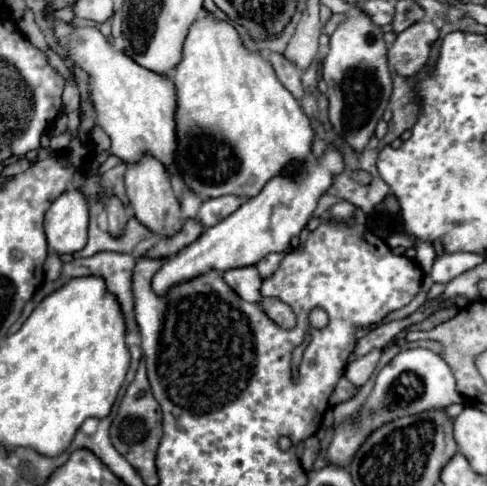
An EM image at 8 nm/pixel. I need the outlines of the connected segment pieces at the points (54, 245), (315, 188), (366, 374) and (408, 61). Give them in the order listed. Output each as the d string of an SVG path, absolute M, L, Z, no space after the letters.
M68 190L58 196L46 212L44 232L48 248L58 256L82 250L88 234L88 204L84 194Z
M330 148L322 158L306 162L298 176L272 178L258 196L246 200L234 214L208 228L196 242L192 242L192 246L186 246L178 254L166 258L152 276L154 294L164 296L170 288L204 276L210 270L224 272L236 266L256 266L260 258L272 252L284 252L290 246L290 240L298 236L310 220L318 198L332 184L332 176L342 172L342 168L344 164L340 152Z
M372 350L370 354L362 356L362 358L356 358L354 362L350 362L346 366L346 378L354 384L354 386L364 386L368 382L368 378L372 376L374 368L376 368L376 362L380 358L380 350Z
M416 22L410 28L406 28L404 32L400 32L394 40L392 46L388 46L388 66L392 72L404 76L404 78L414 78L426 64L430 58L430 50L432 44L438 40L438 28L432 22Z

